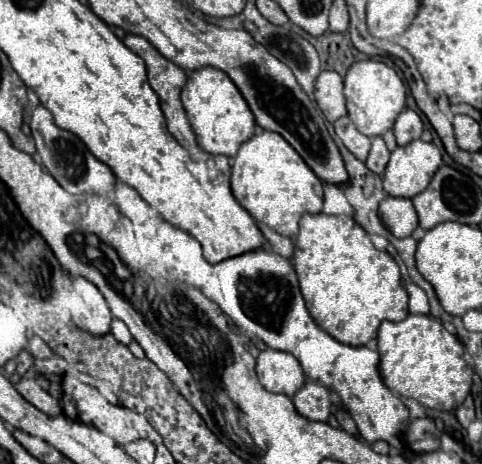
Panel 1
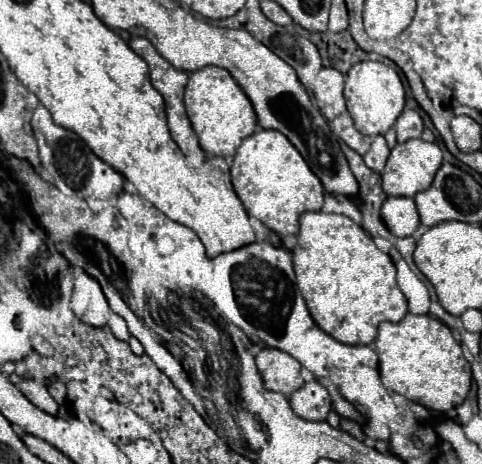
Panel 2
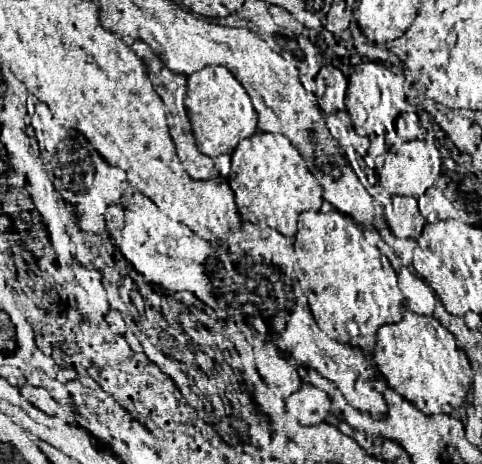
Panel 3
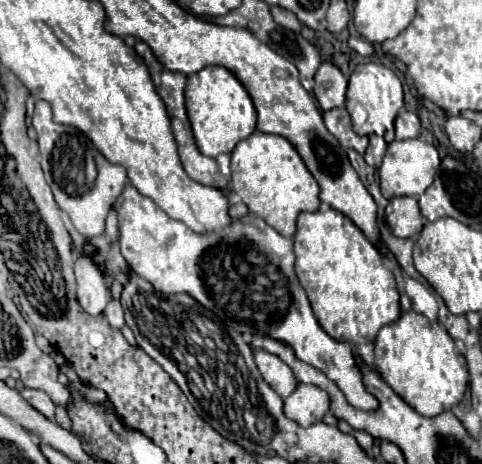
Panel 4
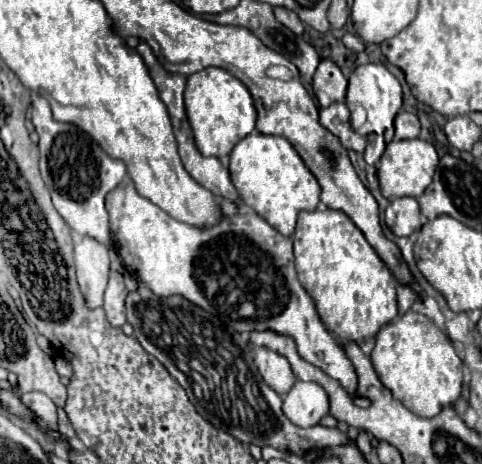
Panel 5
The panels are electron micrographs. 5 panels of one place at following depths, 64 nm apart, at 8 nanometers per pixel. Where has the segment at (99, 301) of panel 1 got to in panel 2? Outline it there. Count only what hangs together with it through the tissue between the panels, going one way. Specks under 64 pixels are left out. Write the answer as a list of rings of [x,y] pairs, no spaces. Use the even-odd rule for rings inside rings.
[[[78,268],[72,270],[72,280],[74,280],[74,288],[72,288],[72,296],[70,296],[70,310],[76,316],[76,320],[94,326],[94,328],[102,328],[106,326],[106,322],[110,320],[110,306],[98,286],[98,282],[90,276],[86,276],[84,272],[80,272]]]

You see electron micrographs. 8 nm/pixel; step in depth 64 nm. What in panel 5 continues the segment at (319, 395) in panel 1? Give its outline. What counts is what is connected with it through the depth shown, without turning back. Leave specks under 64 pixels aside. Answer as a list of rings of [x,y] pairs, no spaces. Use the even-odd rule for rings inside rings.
[[[296,380],[282,404],[288,420],[300,428],[310,428],[328,414],[328,394],[316,382]]]

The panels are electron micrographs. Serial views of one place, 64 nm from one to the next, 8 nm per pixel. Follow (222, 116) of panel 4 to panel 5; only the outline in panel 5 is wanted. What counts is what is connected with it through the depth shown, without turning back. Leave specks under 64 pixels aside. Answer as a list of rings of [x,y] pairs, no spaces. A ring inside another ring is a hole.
[[[204,68],[188,76],[184,106],[196,146],[204,156],[228,156],[236,142],[248,136],[256,124],[256,108],[248,88],[222,68]]]

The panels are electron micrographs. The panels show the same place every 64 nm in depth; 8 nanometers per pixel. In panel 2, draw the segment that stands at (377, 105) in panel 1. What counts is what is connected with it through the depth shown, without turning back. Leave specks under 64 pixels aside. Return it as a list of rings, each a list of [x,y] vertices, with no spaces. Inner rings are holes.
[[[356,62],[346,74],[344,96],[348,102],[348,114],[360,132],[368,136],[385,135],[395,124],[406,104],[404,84],[396,68],[384,62]]]

